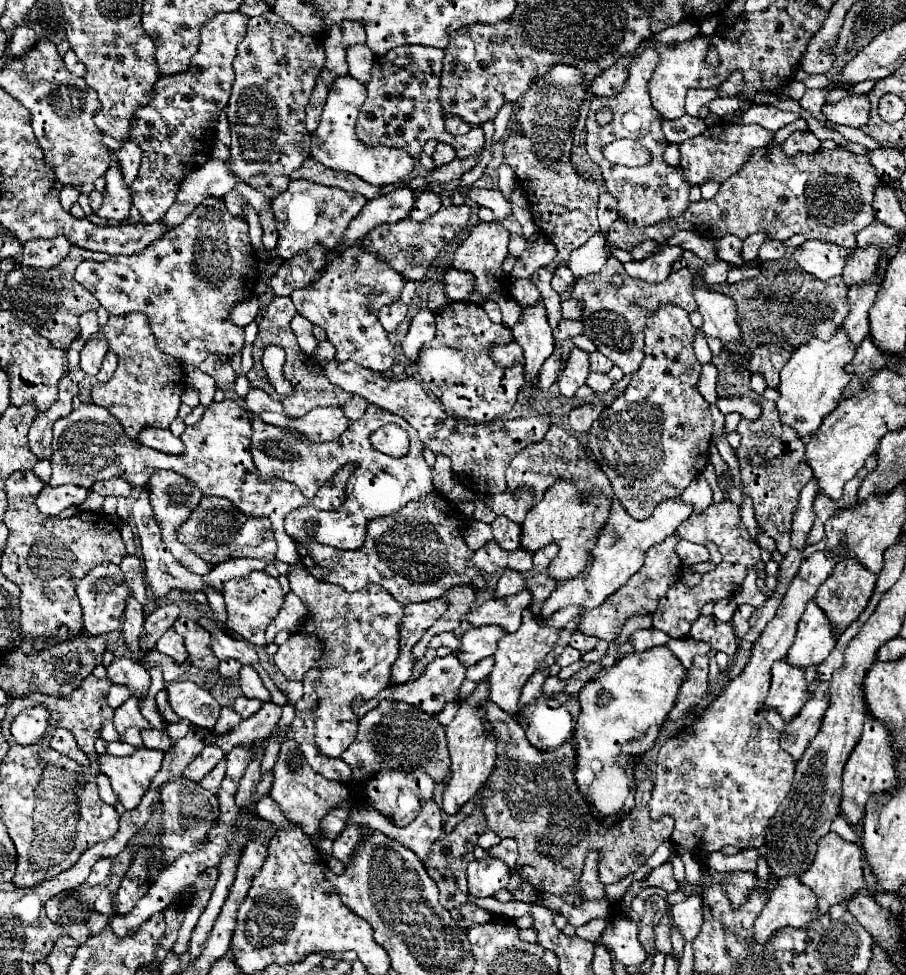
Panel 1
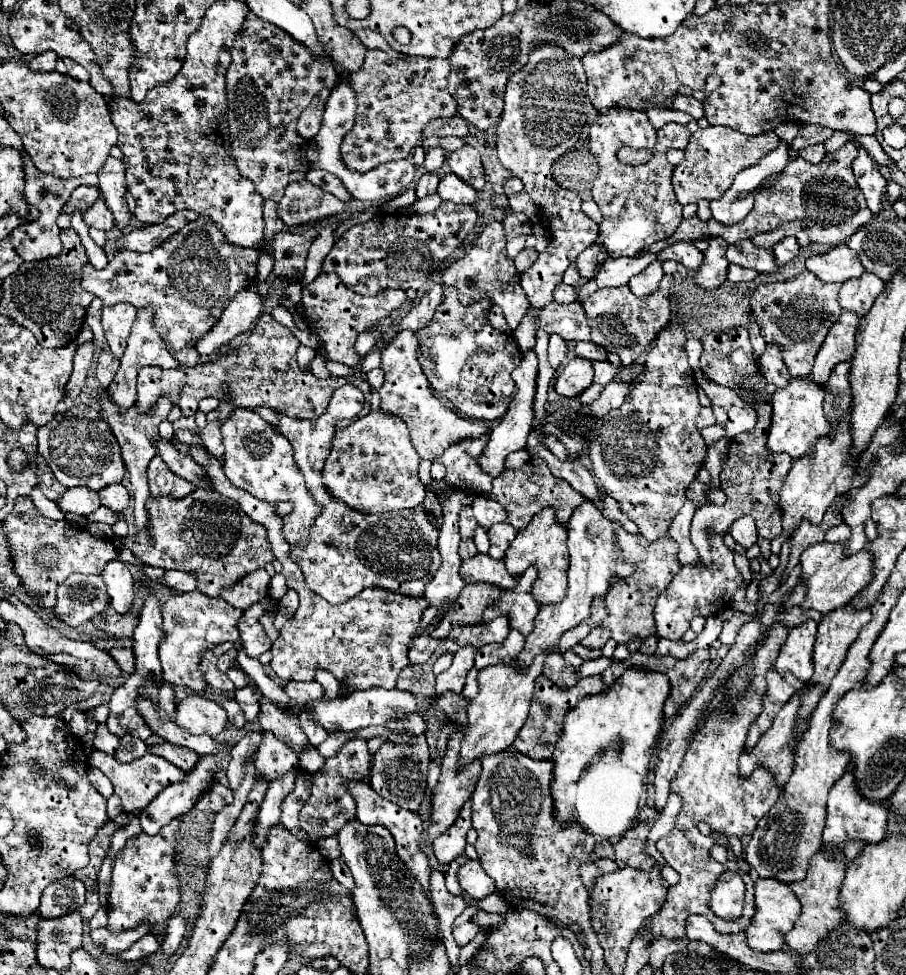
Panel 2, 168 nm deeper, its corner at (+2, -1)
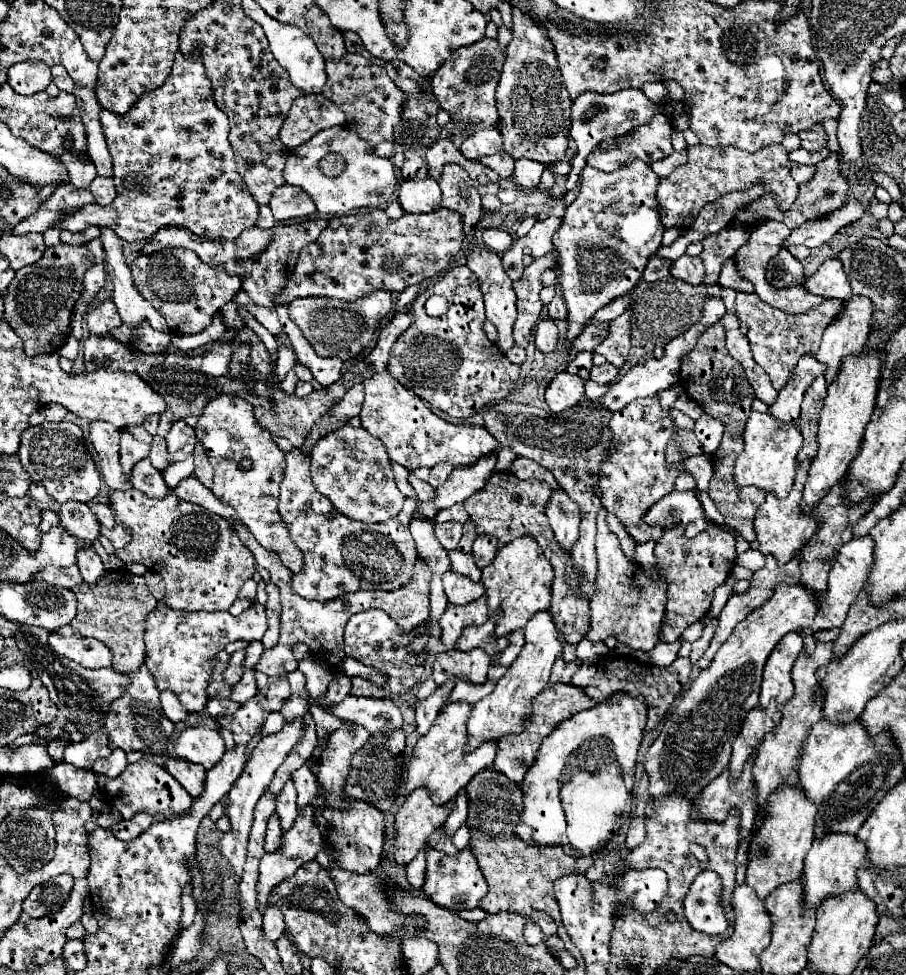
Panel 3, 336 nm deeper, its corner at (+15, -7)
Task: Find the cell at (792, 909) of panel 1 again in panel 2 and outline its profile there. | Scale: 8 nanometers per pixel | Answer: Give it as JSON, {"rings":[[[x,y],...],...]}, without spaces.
{"rings":[[[758,879],[754,883],[754,889],[756,889],[756,915],[752,917],[750,927],[746,929],[746,943],[752,951],[758,953],[780,951],[786,933],[794,927],[794,921],[800,915],[800,901],[794,897],[794,893],[786,883],[774,879]]]}

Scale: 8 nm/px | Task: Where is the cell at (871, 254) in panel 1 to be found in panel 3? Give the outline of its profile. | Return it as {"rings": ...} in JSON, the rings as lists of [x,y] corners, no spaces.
{"rings":[[[853,295],[843,301],[843,311],[825,329],[823,343],[817,351],[817,359],[827,365],[825,379],[831,383],[839,373],[841,361],[847,355],[859,355],[869,337],[873,305],[863,295]]]}

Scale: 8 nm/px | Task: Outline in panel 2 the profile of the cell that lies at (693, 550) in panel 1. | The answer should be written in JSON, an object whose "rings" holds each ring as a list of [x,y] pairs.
{"rings":[[[678,325],[662,329],[656,335],[652,343],[652,351],[648,353],[646,359],[646,367],[640,373],[642,381],[634,385],[630,397],[626,399],[626,405],[610,411],[590,431],[588,453],[590,453],[594,475],[602,485],[602,491],[606,491],[610,497],[614,497],[620,503],[622,511],[636,521],[636,525],[640,527],[640,535],[648,541],[656,541],[668,533],[674,515],[680,511],[680,507],[686,501],[684,497],[686,485],[690,485],[690,481],[696,479],[696,473],[706,457],[706,443],[702,441],[700,431],[696,429],[696,417],[702,407],[698,403],[696,385],[692,379],[692,367],[688,365],[688,357],[682,347],[684,341],[686,341],[686,333],[682,333]]]}

